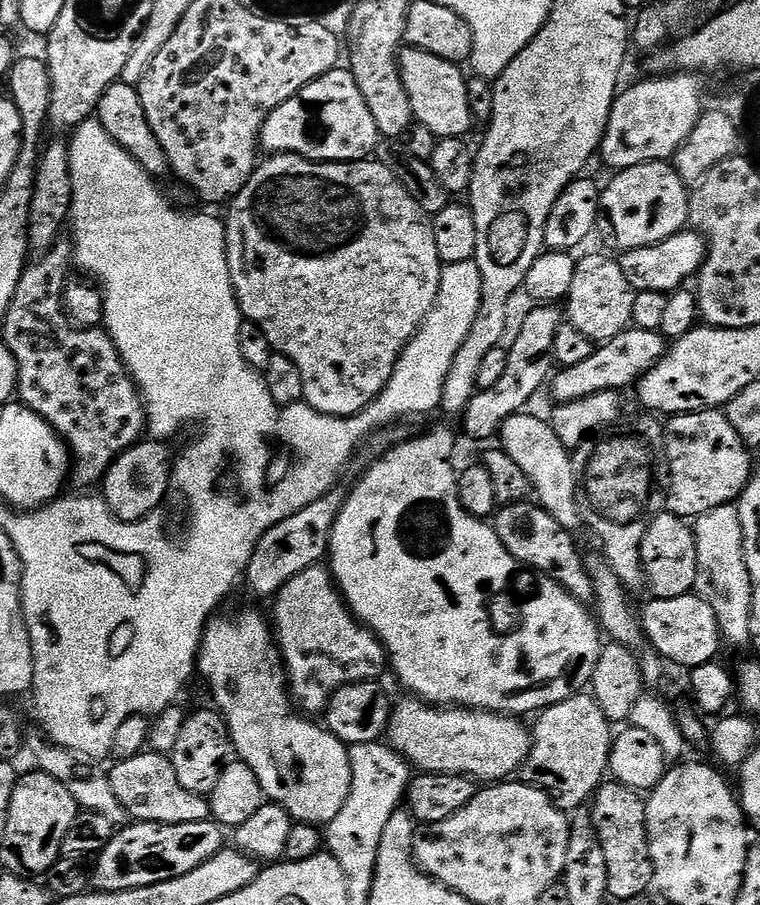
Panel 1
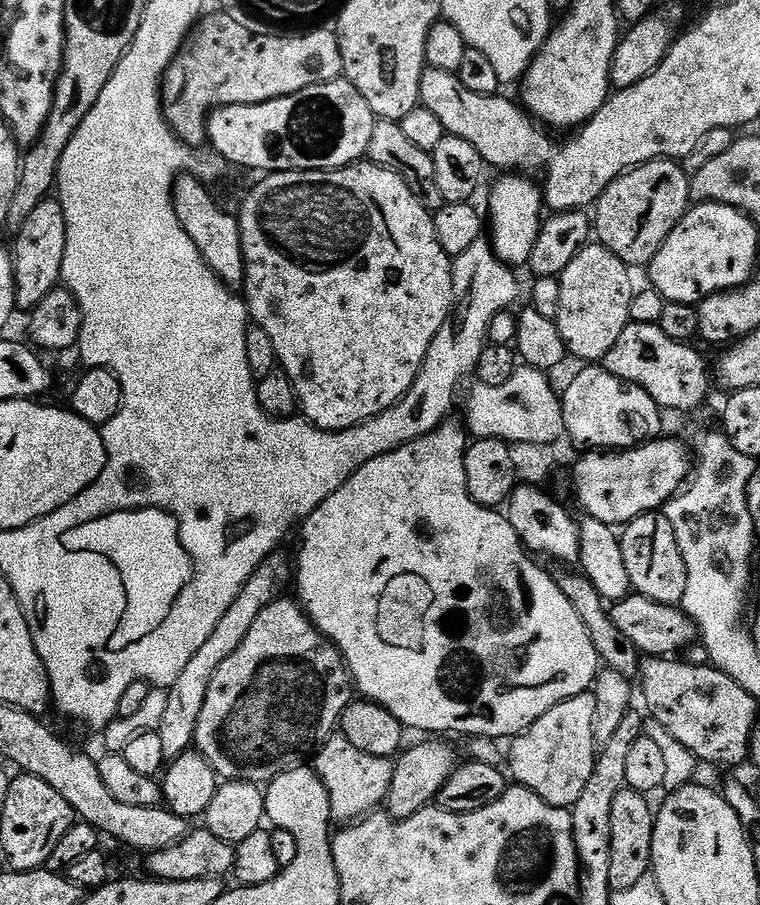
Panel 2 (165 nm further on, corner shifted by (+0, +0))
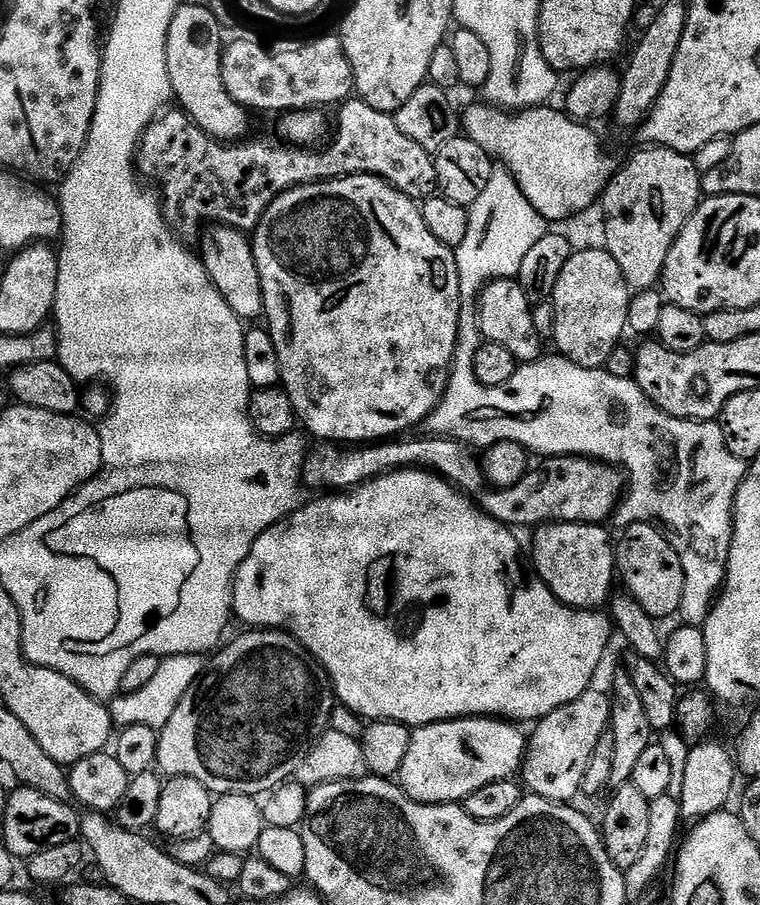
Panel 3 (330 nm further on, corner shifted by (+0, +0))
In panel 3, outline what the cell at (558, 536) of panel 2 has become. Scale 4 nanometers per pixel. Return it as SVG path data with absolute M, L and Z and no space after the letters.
M541 524L535 529L536 537L532 540L532 560L536 563L536 569L534 569L535 575L538 579L545 584L555 596L558 597L562 604L565 604L567 608L574 608L577 610L600 610L609 603L610 597L613 595L614 589L612 589L612 579L617 579L618 573L616 571L616 553L614 551L614 540L608 537L607 527L599 524Z

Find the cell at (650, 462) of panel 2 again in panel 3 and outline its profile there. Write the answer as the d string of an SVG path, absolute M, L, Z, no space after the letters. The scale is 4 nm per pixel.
M425 435L424 440L408 439L412 438L393 438L371 446L356 446L351 450L340 446L316 446L320 448L307 453L302 469L307 487L309 484L312 488L328 488L324 490L351 490L388 472L418 468L448 481L453 488L469 497L481 495L478 506L482 511L513 530L521 530L527 524L603 525L604 519L615 513L622 496L621 477L616 477L609 465L583 456L553 456L545 459L541 468L533 467L521 480L514 482L514 486L486 490L479 459L475 455L464 456L465 445L457 440L446 440L443 436Z

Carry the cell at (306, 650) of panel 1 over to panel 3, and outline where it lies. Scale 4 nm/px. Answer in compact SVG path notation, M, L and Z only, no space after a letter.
M244 630L237 640L230 640L215 653L216 661L211 661L199 681L196 705L180 704L170 714L170 722L159 729L155 767L168 778L194 778L217 797L242 794L260 798L295 777L302 758L329 727L334 705L332 682L318 670L304 647L283 630Z

